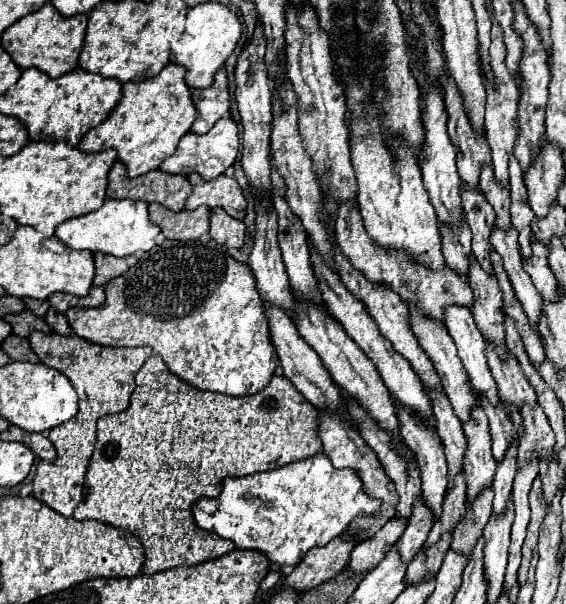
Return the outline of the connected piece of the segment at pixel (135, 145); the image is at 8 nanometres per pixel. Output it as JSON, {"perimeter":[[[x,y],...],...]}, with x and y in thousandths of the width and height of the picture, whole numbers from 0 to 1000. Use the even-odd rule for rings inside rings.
{"perimeter":[[[299,104],[288,118],[249,137],[217,137],[217,157],[196,184],[196,190],[161,214],[136,247],[150,253],[171,253],[182,247],[203,247],[207,263],[221,270],[228,293],[260,290],[277,280],[313,247],[316,230],[337,214],[348,197],[348,180],[337,171],[337,151],[327,137],[327,111]]]}

